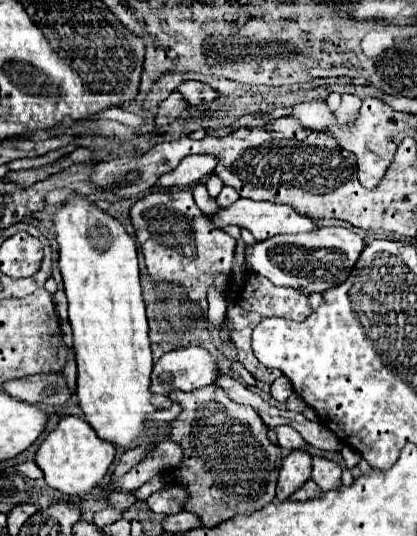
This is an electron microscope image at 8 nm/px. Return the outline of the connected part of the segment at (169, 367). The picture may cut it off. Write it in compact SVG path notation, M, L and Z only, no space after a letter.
M196 345L186 347L186 349L174 349L164 353L158 363L154 365L152 371L152 385L150 391L152 393L162 393L168 395L172 389L180 389L180 391L194 391L198 387L206 387L210 383L214 383L216 375L220 373L220 363L218 357L212 355L206 349L196 349Z

